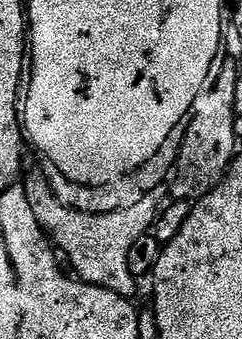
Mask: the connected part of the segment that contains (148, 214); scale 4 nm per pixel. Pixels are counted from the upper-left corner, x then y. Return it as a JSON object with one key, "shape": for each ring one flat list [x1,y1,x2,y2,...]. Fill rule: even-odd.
{"shape":[[29,171,26,172,27,180,22,184,29,197,29,205,33,209,33,214,37,216,40,229,58,248,62,258,64,260,67,258,71,262,70,270,85,283,104,287,121,297,134,300,137,281,133,273,129,273,129,249,133,249,133,241,137,241,137,237,152,230,151,222,154,221,155,210,159,207,160,192,151,191,128,208,91,214,76,211,61,202,43,171]]}

